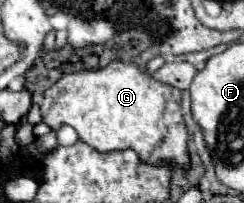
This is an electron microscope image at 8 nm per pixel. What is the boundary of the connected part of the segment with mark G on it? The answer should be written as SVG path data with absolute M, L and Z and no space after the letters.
M120 60L110 62L100 70L82 70L62 76L52 88L44 92L42 122L52 131L36 138L38 150L46 153L57 145L56 133L60 126L68 124L78 132L78 138L98 152L134 150L138 158L154 166L178 166L190 170L188 130L180 112L182 94L174 86L156 82L134 64Z

